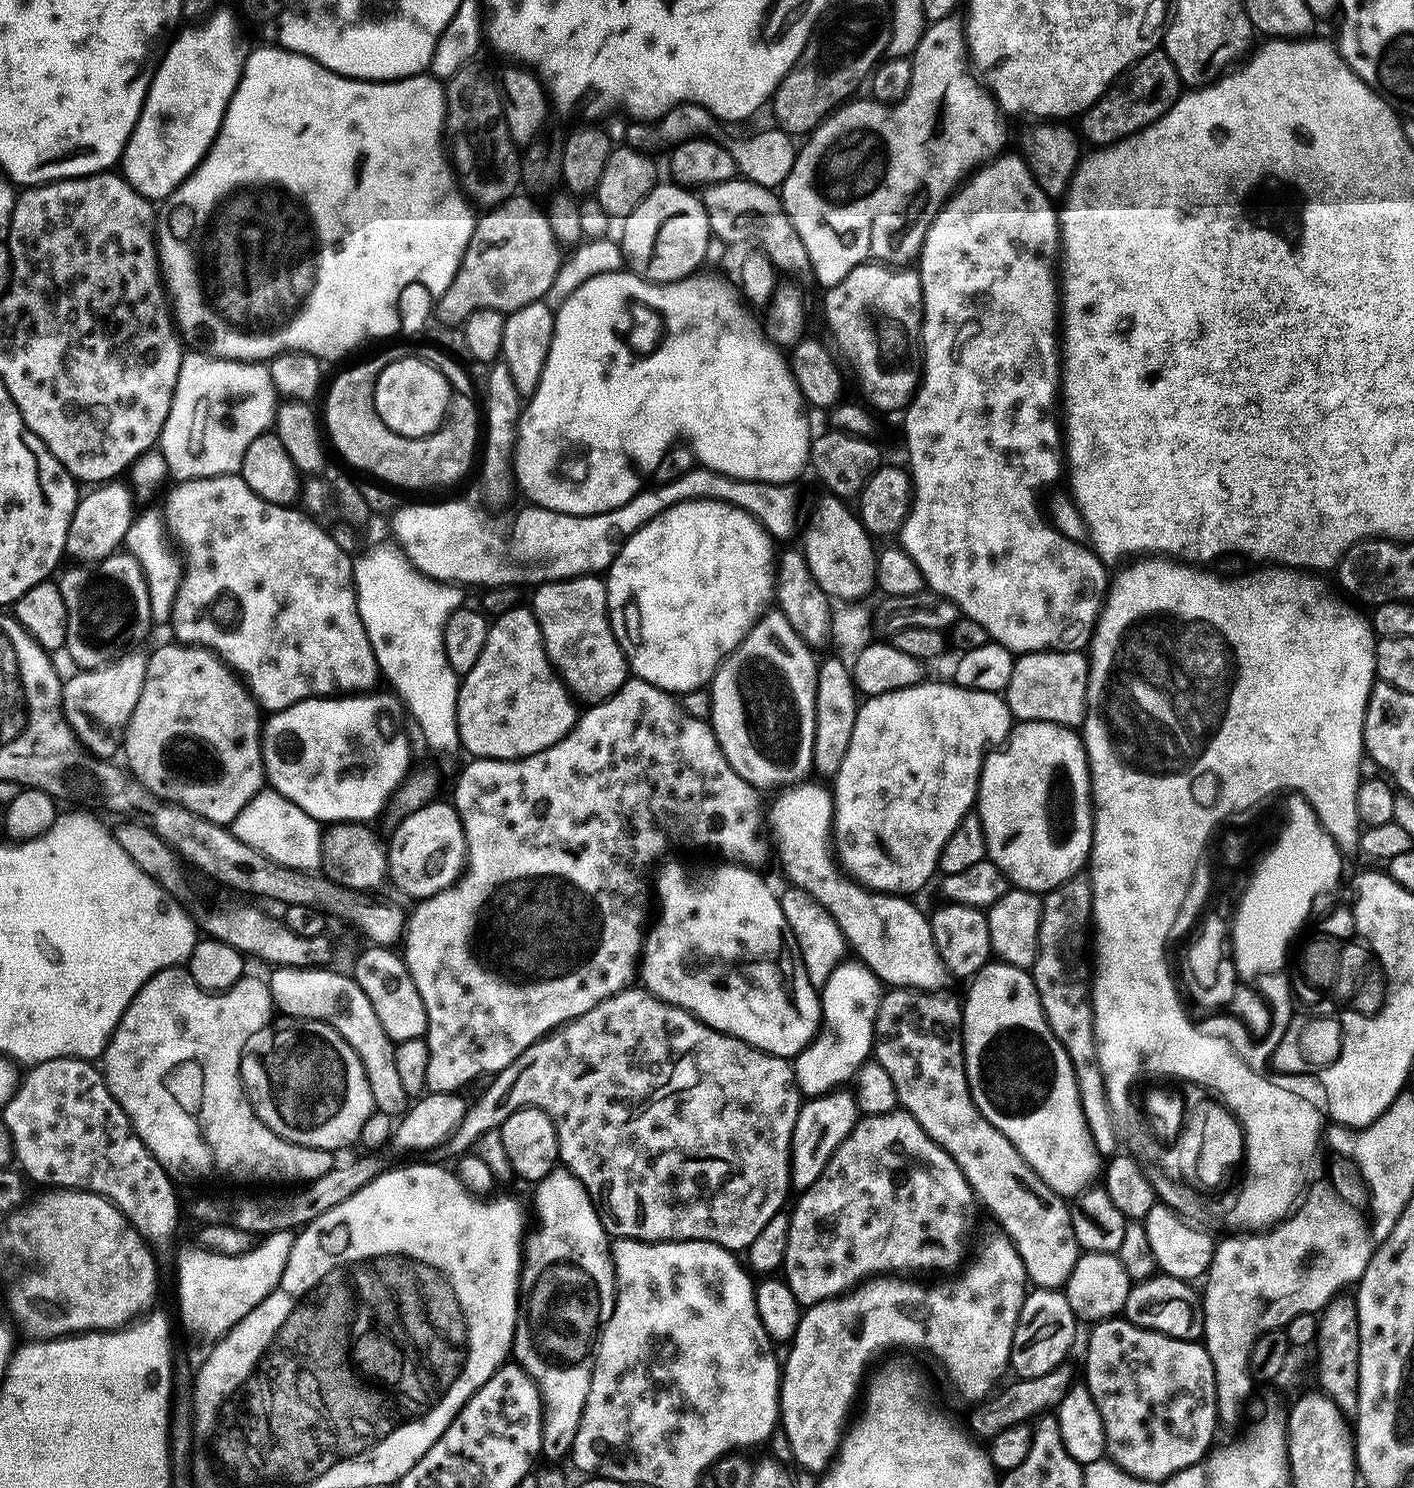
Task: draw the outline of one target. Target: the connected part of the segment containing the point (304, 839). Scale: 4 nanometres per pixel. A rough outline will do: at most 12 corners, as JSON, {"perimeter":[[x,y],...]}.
{"perimeter":[[262,790],[230,825],[281,868],[322,864],[322,824]]}

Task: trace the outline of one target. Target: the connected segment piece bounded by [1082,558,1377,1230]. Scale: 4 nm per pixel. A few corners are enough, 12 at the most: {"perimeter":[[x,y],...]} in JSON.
{"perimeter":[[1315,575],[1111,581],[1082,725],[1096,1049],[1211,1086],[1289,1215],[1320,1112],[1164,974],[1208,828],[1356,804],[1372,625]]}

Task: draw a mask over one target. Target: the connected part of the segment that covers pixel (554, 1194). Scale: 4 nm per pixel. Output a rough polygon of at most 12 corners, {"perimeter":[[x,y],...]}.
{"perimeter":[[575,1174],[536,1188],[540,1225],[522,1252],[520,1295],[548,1262],[576,1258],[598,1282],[601,1330],[616,1306],[610,1237]]}

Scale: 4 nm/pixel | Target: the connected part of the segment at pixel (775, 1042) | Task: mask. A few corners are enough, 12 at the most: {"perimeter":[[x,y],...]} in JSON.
{"perimeter":[[656,872],[643,987],[773,1056],[820,1027],[777,893]]}

